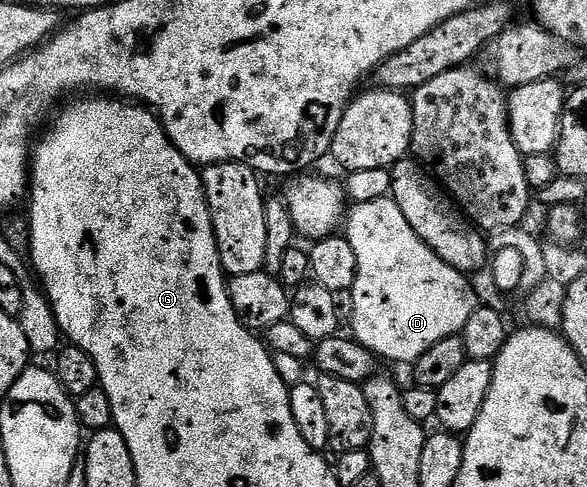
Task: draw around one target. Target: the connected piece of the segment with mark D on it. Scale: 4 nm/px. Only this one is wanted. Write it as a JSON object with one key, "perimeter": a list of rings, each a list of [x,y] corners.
{"perimeter":[[[392,197],[369,198],[366,202],[359,203],[358,206],[350,205],[347,210],[347,217],[343,222],[343,236],[351,244],[351,248],[355,248],[357,277],[351,291],[351,297],[353,297],[353,332],[351,334],[363,348],[369,349],[372,354],[381,360],[386,358],[389,362],[406,362],[406,364],[412,364],[419,360],[419,356],[423,356],[423,352],[427,352],[427,348],[435,348],[435,344],[439,344],[441,340],[447,340],[448,338],[460,335],[464,331],[467,320],[471,320],[471,312],[475,312],[479,305],[477,294],[473,291],[472,284],[469,283],[470,279],[462,274],[460,270],[447,265],[417,235],[415,228],[411,228],[411,224],[407,224],[407,216],[403,216],[403,212],[399,212],[399,204],[395,204]]]}

